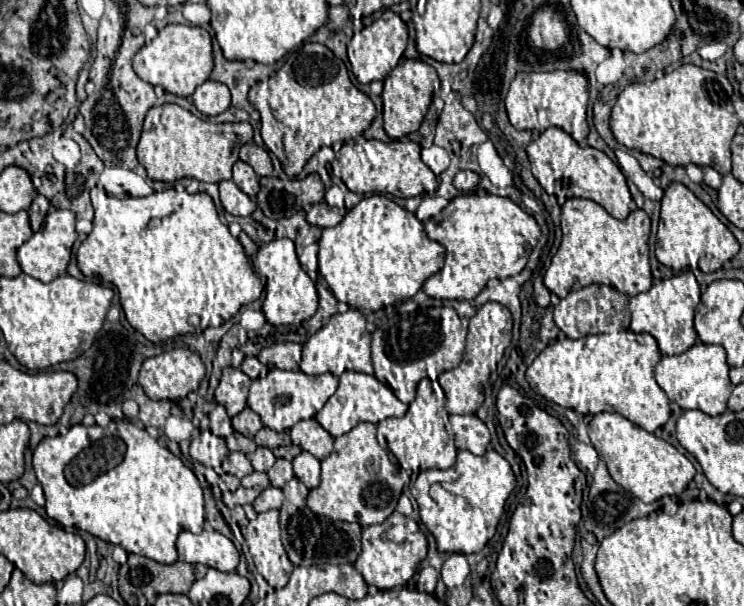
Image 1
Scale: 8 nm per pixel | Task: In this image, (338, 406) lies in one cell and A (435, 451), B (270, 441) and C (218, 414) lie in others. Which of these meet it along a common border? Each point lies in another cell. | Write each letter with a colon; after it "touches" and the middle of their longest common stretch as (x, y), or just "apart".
A: touches (395, 416)
B: apart
C: apart

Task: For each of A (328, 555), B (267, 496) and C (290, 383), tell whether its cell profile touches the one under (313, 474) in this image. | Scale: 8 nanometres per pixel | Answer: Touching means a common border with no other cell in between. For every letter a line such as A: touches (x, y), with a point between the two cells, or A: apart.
A: touches (301, 482)
B: apart
C: apart

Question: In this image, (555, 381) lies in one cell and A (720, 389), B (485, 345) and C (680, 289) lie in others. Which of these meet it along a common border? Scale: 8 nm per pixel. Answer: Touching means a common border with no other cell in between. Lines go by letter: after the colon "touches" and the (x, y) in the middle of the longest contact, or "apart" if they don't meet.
A: touches (657, 382)
B: apart
C: touches (651, 335)

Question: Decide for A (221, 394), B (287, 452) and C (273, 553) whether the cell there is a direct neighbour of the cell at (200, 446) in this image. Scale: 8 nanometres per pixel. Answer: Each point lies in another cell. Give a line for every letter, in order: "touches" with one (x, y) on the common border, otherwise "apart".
A: apart
B: apart
C: apart

